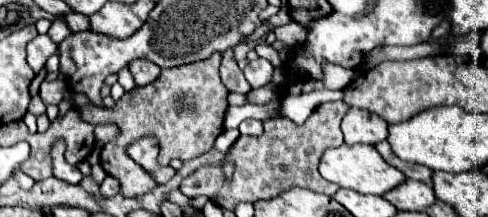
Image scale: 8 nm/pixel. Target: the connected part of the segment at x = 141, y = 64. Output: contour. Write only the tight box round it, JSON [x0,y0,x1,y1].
[128,60,160,86]

